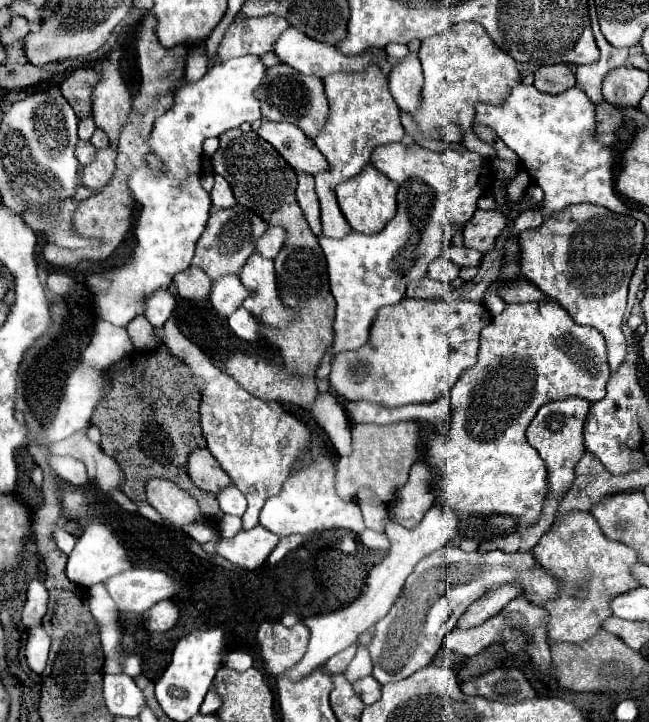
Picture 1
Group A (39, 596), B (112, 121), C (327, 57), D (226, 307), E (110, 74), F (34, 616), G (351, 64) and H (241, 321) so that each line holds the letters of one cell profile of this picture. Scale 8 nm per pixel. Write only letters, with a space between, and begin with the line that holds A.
A F
B E
C G
D
H

